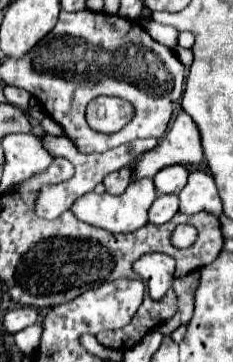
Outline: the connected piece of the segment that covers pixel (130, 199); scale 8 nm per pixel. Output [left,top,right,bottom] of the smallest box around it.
[72,179,158,233]

